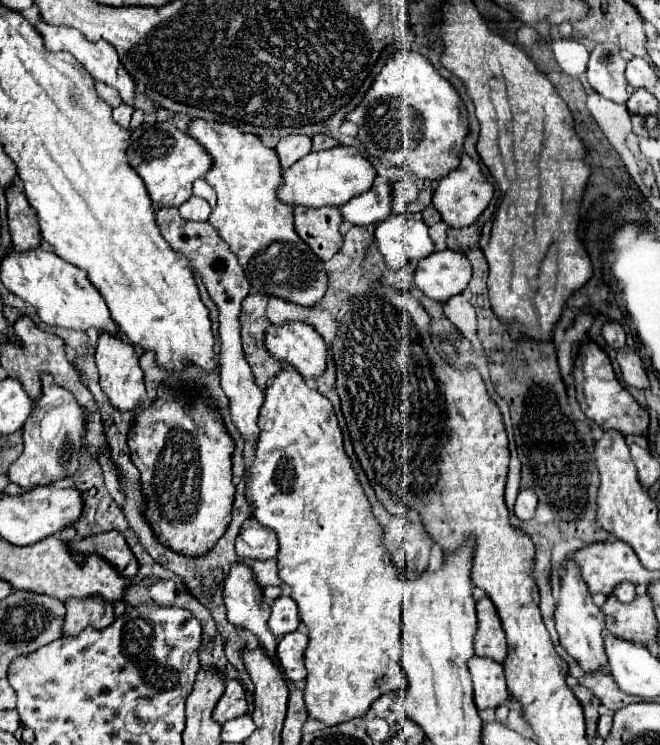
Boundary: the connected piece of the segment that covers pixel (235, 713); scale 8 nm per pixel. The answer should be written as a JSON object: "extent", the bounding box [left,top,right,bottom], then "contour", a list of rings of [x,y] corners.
{"extent":[212,680,248,726],"contour":[[[224,680],[224,694],[218,700],[212,718],[222,726],[224,722],[238,718],[240,714],[246,714],[248,706],[246,706],[246,698],[244,698],[244,688],[240,686],[238,680]]]}

